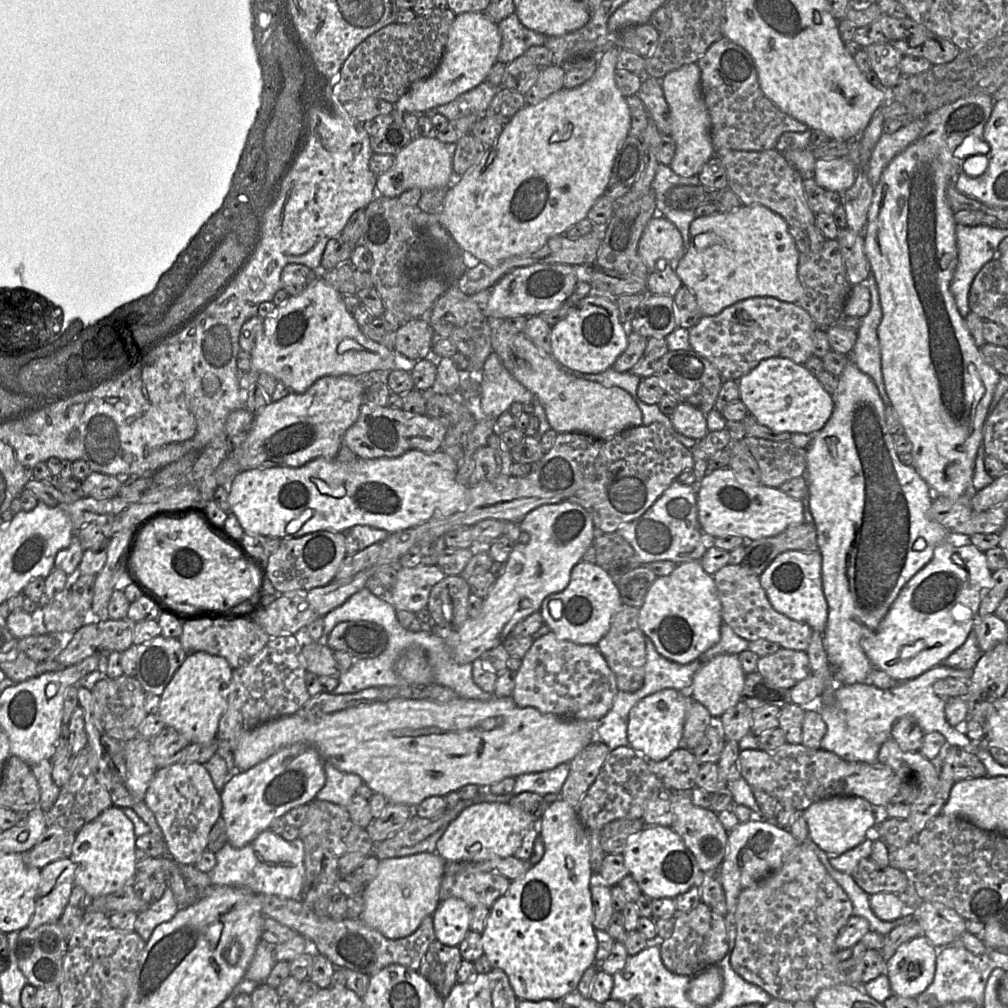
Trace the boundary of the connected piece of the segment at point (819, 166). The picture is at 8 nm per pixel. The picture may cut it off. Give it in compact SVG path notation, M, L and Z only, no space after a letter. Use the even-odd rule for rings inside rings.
M847 158L817 159L813 179L818 186L837 193L844 193L855 182L857 167Z

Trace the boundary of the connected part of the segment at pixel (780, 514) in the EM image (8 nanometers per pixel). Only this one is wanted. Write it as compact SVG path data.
M721 468L709 471L701 481L697 492L698 522L702 530L717 538L727 535L737 535L745 540L758 540L776 536L791 525L805 522L803 503L800 499L787 496L779 488L765 485L750 486L743 483L731 468Z

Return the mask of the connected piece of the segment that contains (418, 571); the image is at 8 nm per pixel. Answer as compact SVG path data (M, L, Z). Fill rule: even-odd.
M437 565L399 568L396 585L386 598L396 610L416 613L427 608L432 588L445 577Z

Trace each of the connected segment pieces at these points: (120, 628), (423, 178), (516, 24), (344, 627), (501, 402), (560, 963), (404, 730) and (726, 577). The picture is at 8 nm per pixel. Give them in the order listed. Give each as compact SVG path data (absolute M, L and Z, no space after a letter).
M128 618L84 624L70 635L69 643L54 659L69 667L95 654L124 652L133 646L135 624Z
M434 136L414 137L413 140L394 156L392 167L377 176L375 186L385 197L398 198L403 192L419 188L424 190L447 189L453 174L453 147Z
M514 12L498 24L502 37L501 49L497 60L509 64L532 46L541 46L546 42L543 34L525 27Z
M346 621L337 624L327 636L327 646L332 651L343 651L354 660L375 658L388 645L385 629L373 622Z
M492 352L482 369L479 414L497 419L509 411L513 403L532 403L533 397L503 366L499 356Z
M559 799L548 806L540 818L538 824L538 835L543 839L545 852L542 859L526 872L526 874L510 882L507 892L499 897L490 909L486 919L485 929L481 934L483 954L487 957L493 969L501 969L507 975L510 985L518 1000L541 1001L552 1000L559 1001L578 988L578 984L585 970L596 963L596 952L598 942L593 926L594 911L591 897L592 881L597 879L591 870L590 846L587 836L587 830L581 823L577 808L572 807L565 800Z
M492 696L492 699L489 701L458 698L448 703L439 703L427 699L393 699L387 702L361 705L317 719L307 719L295 713L263 723L249 730L240 738L234 752L233 764L237 770L245 772L266 760L280 749L296 743L303 743L313 747L319 753L324 762L329 762L339 771L360 776L364 783L366 783L374 793L382 794L388 802L402 803L416 807L423 800L429 797L445 797L448 793L457 791L461 787L469 784L480 786L484 790L488 789L490 785L507 777L517 777L521 774L542 772L553 769L561 763L569 763L579 752L591 744L595 739L596 722L561 718L554 714L544 714L533 707L520 708L514 703L511 696L503 699L496 699Z
M728 564L717 571L713 579L721 602L722 622L730 626L735 634L748 642L765 639L777 643L781 648L806 652L811 641L812 628L776 611L770 604L758 576L740 564Z

